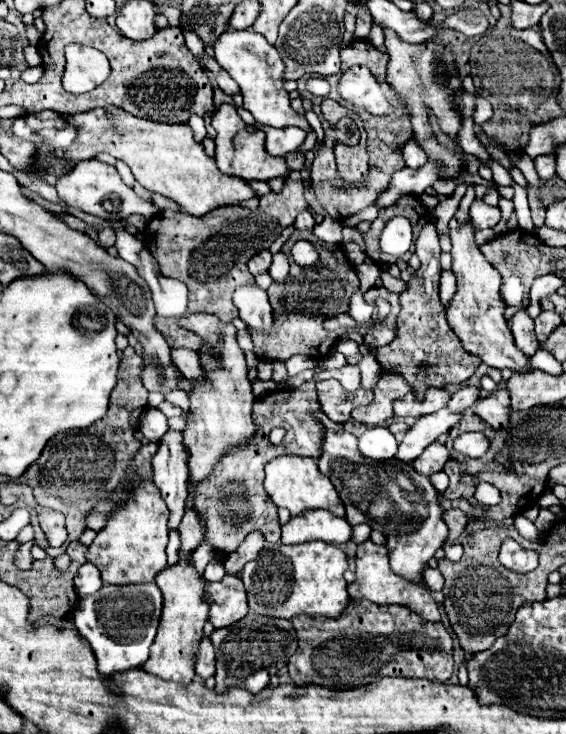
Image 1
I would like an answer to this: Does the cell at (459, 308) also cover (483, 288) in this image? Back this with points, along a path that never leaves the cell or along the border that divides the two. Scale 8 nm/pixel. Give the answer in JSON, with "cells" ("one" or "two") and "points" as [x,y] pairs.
{"cells":"one","points":[[479,288]]}

